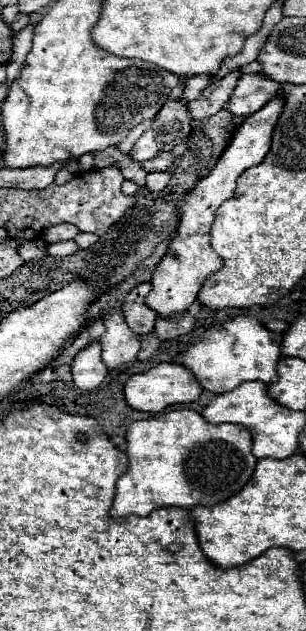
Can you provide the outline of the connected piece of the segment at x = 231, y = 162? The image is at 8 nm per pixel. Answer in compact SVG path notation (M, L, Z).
M272 98L262 110L250 114L242 126L232 134L232 140L224 154L218 158L216 166L198 180L194 190L186 192L186 196L180 200L178 210L180 210L180 220L176 228L176 236L168 246L168 252L162 256L162 260L154 268L152 276L152 290L146 296L146 304L156 310L160 316L172 316L172 314L182 314L198 296L204 280L220 270L224 266L222 258L212 250L210 246L210 226L214 222L214 214L222 202L234 196L236 190L236 178L248 170L250 166L256 166L264 160L264 156L270 150L270 140L272 132L278 120L278 114L282 112L282 98Z

